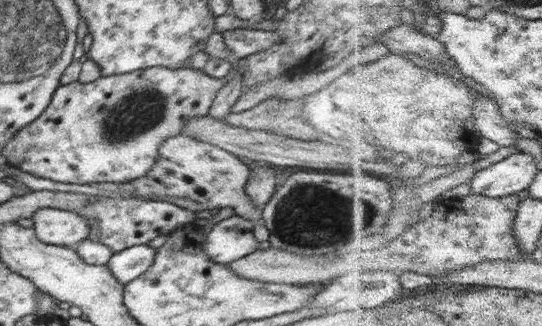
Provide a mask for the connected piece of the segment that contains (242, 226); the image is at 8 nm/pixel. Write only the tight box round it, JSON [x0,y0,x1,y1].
[204,214,261,264]

